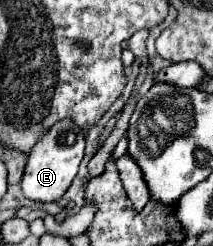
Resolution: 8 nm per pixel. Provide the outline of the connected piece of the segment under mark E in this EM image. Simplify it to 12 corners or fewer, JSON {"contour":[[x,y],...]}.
{"contour":[[58,121],[26,163],[22,191],[60,201],[84,159],[84,131]]}

